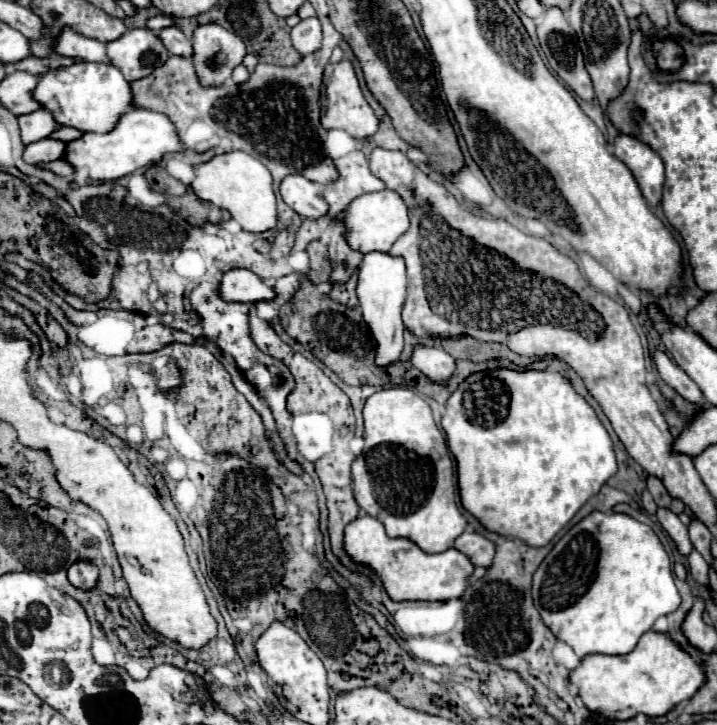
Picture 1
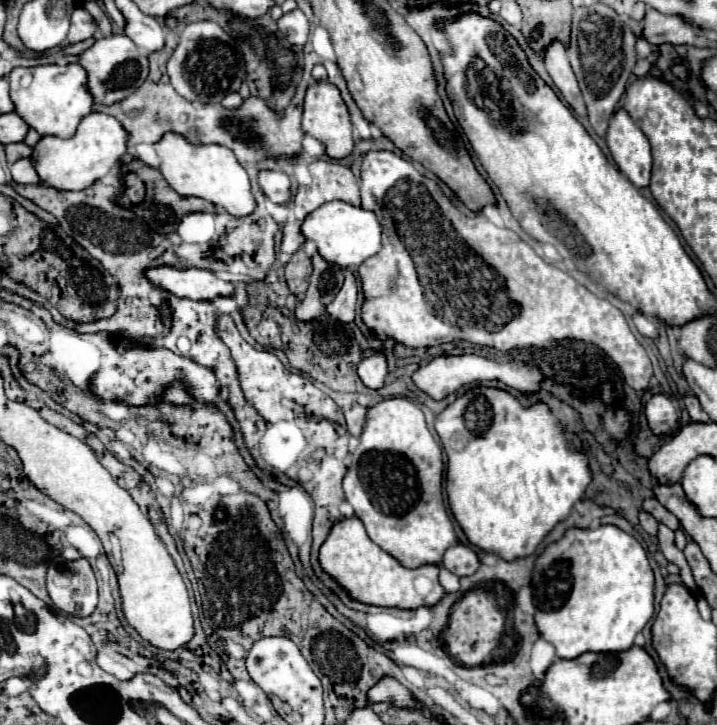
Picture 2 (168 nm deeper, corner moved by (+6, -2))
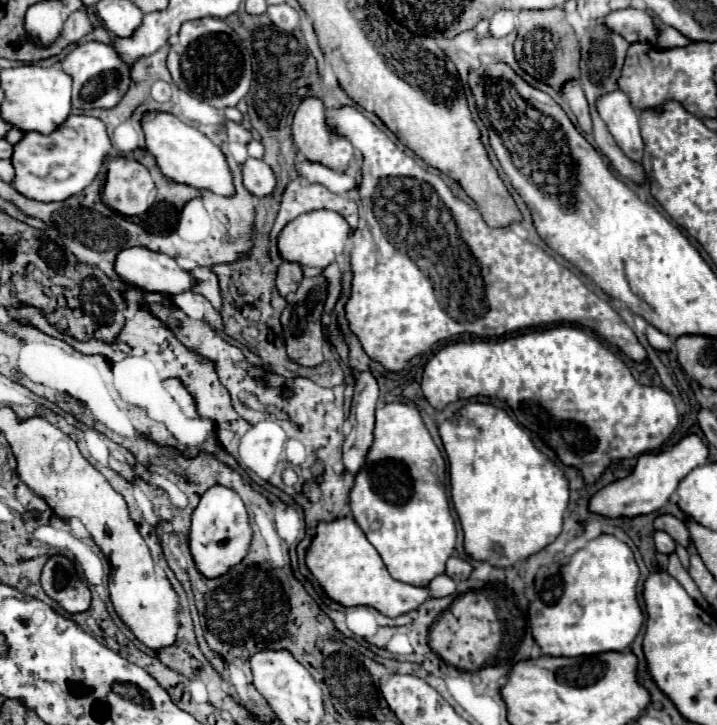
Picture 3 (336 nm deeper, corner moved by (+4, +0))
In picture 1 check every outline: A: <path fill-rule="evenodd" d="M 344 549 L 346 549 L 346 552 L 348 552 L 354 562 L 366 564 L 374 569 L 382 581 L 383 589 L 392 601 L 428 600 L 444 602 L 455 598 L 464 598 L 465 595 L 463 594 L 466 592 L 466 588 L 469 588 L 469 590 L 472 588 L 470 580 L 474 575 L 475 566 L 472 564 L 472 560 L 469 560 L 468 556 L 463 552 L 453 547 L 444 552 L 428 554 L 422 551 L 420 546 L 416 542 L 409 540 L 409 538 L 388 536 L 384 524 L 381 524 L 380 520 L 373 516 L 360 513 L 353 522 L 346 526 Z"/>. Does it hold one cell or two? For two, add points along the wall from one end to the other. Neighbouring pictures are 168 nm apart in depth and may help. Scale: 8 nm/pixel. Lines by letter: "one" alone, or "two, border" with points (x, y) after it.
A: one

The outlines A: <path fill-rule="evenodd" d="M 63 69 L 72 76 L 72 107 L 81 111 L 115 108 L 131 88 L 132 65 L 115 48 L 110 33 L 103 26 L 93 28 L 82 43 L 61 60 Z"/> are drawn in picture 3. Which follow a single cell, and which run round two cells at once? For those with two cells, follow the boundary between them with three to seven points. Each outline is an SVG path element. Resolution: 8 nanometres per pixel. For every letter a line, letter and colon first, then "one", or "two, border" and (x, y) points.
A: two, border (84, 41), (99, 41), (113, 42)

